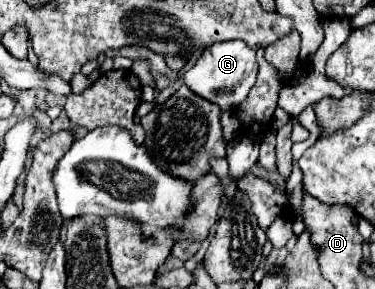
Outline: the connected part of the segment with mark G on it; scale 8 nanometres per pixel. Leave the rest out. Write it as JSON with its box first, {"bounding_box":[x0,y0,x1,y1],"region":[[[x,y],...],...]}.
{"bounding_box":[181,40,259,110],"region":[[[231,40],[231,42],[219,42],[219,44],[207,46],[201,52],[201,56],[193,62],[193,66],[183,70],[181,78],[185,86],[191,88],[191,92],[195,92],[197,96],[211,100],[223,110],[233,110],[247,98],[251,86],[255,84],[257,68],[259,66],[255,60],[255,50],[251,50],[241,40]]]}

